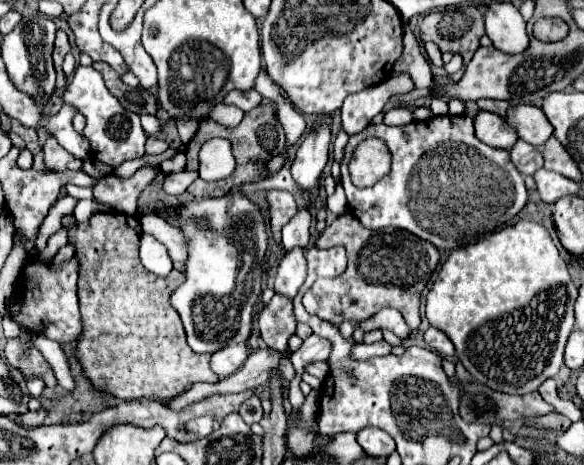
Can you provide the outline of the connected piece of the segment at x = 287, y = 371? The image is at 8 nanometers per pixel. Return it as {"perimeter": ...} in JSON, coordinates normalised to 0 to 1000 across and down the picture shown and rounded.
{"perimeter":[[[481,766],[481,774],[478,774],[478,800],[481,800],[488,822],[498,822],[505,813],[505,791],[495,778],[495,766]]]}

